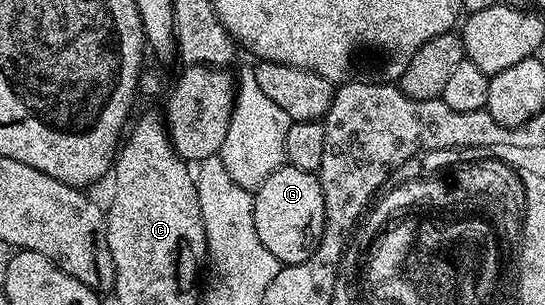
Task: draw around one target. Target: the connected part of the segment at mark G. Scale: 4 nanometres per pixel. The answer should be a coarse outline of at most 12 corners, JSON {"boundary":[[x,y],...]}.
{"boundary":[[278,167],[254,192],[253,225],[280,265],[321,241],[318,174]]}

